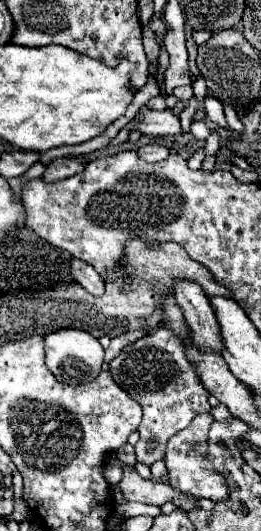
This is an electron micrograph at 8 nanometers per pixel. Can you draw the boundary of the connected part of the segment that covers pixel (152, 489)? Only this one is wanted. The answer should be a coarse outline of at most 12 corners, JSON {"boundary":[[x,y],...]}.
{"boundary":[[122,466],[126,500],[182,510],[196,508],[192,496],[160,480],[144,480],[134,466]]}

